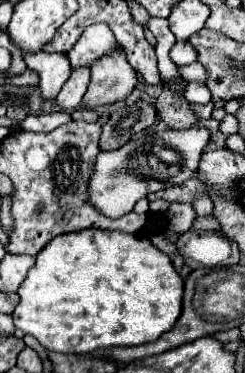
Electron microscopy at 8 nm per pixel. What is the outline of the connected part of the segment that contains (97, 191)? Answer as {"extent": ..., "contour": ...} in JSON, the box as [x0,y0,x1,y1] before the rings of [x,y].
{"extent":[87,128,211,218],"contour":[[[189,128],[189,130],[169,130],[169,132],[171,132],[171,140],[187,140],[187,158],[177,156],[177,152],[169,150],[165,146],[165,142],[159,140],[157,136],[155,138],[143,136],[139,140],[125,144],[119,150],[101,152],[97,156],[95,170],[87,184],[89,204],[109,218],[119,218],[123,214],[129,214],[133,210],[133,206],[147,194],[165,190],[171,184],[181,184],[187,178],[191,178],[199,168],[201,150],[207,146],[207,142],[211,138],[209,130]]]}

